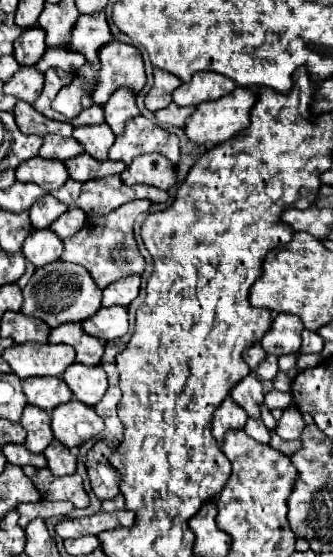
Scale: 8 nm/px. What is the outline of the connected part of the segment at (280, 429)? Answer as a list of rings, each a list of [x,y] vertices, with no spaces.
[[[289,407],[283,411],[283,417],[277,421],[277,427],[273,429],[273,433],[277,433],[285,441],[291,441],[291,439],[301,437],[303,427],[305,427],[305,423],[303,423],[301,413],[295,407]]]

